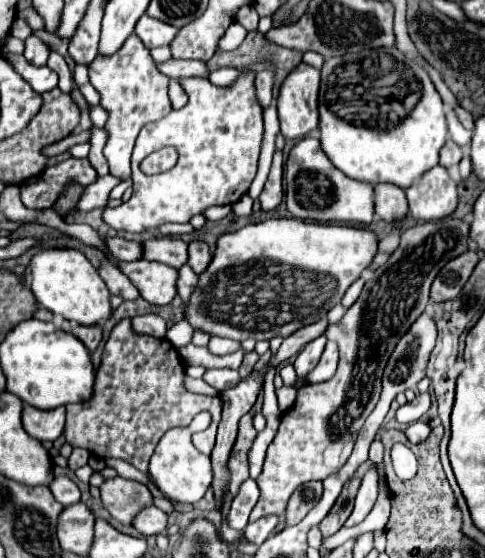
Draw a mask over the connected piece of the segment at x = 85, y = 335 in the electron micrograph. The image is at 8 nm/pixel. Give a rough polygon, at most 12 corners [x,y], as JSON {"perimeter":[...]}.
{"perimeter":[[73,324],[77,336],[93,352],[101,342],[101,326],[85,328]]}

